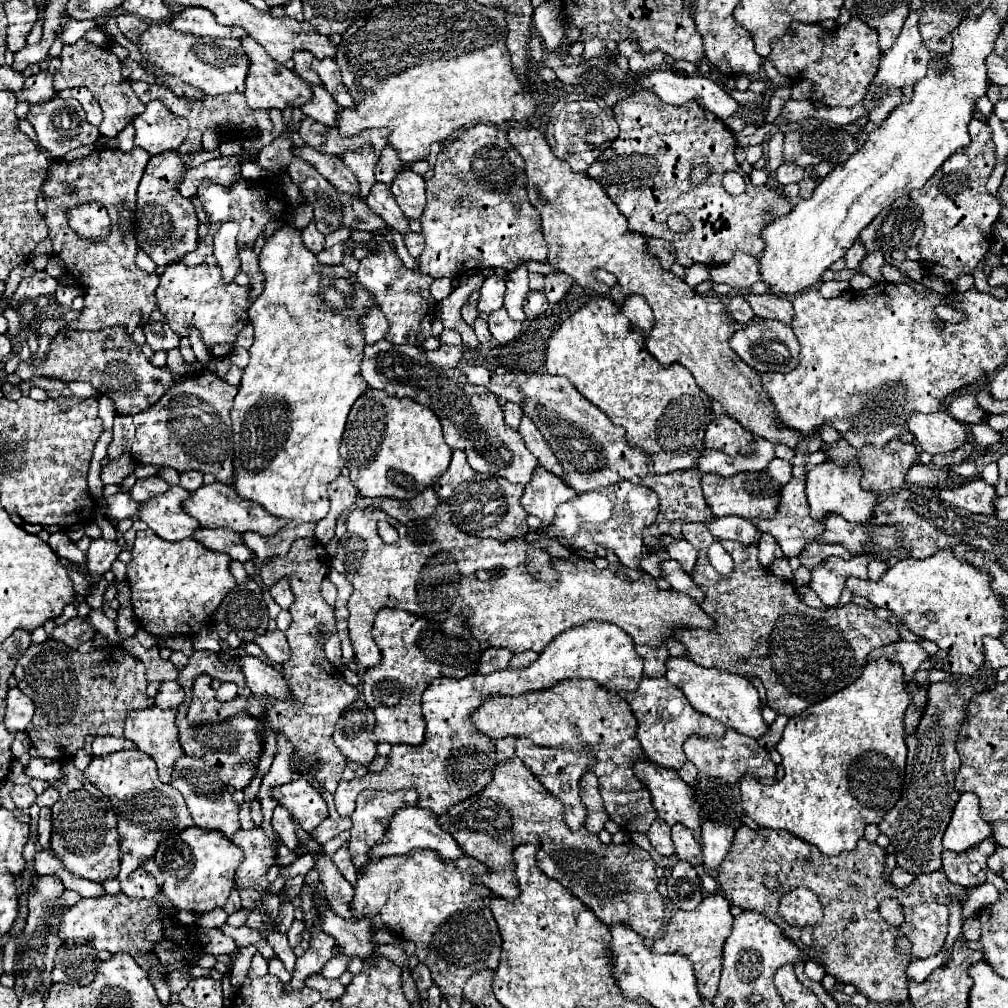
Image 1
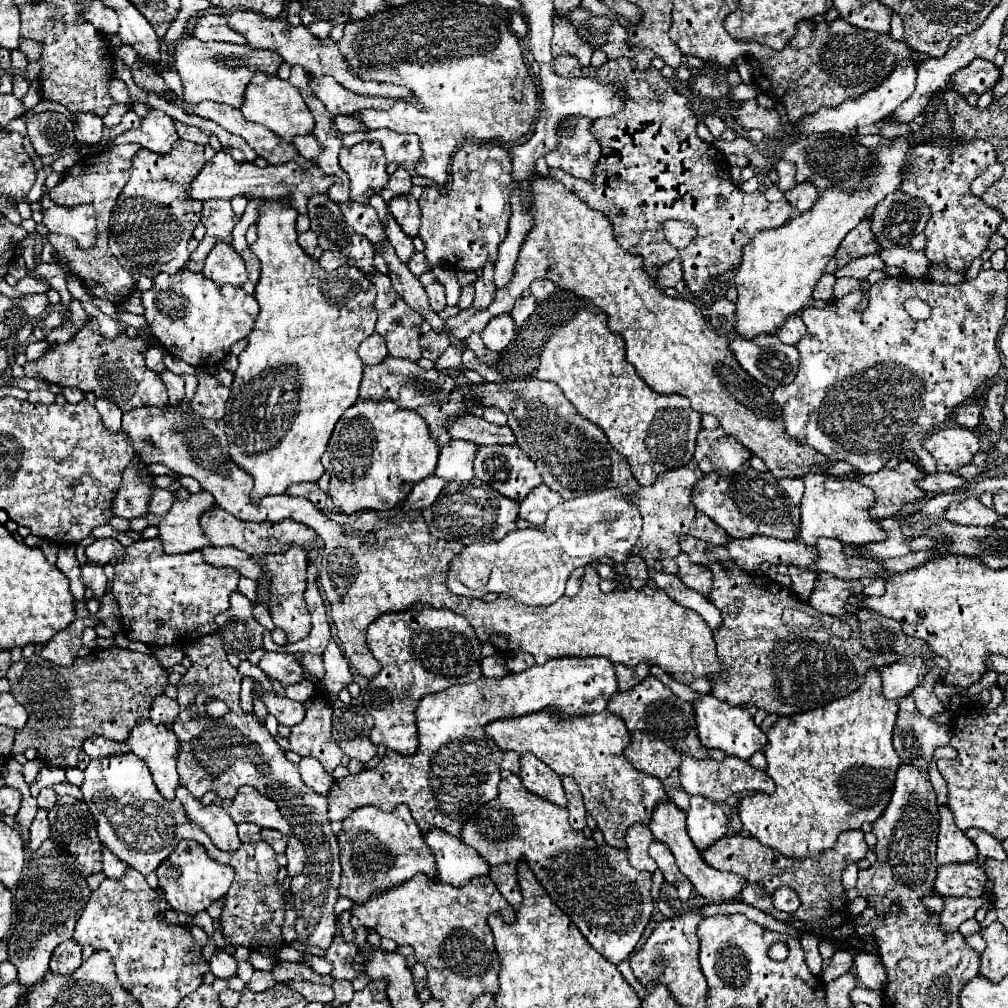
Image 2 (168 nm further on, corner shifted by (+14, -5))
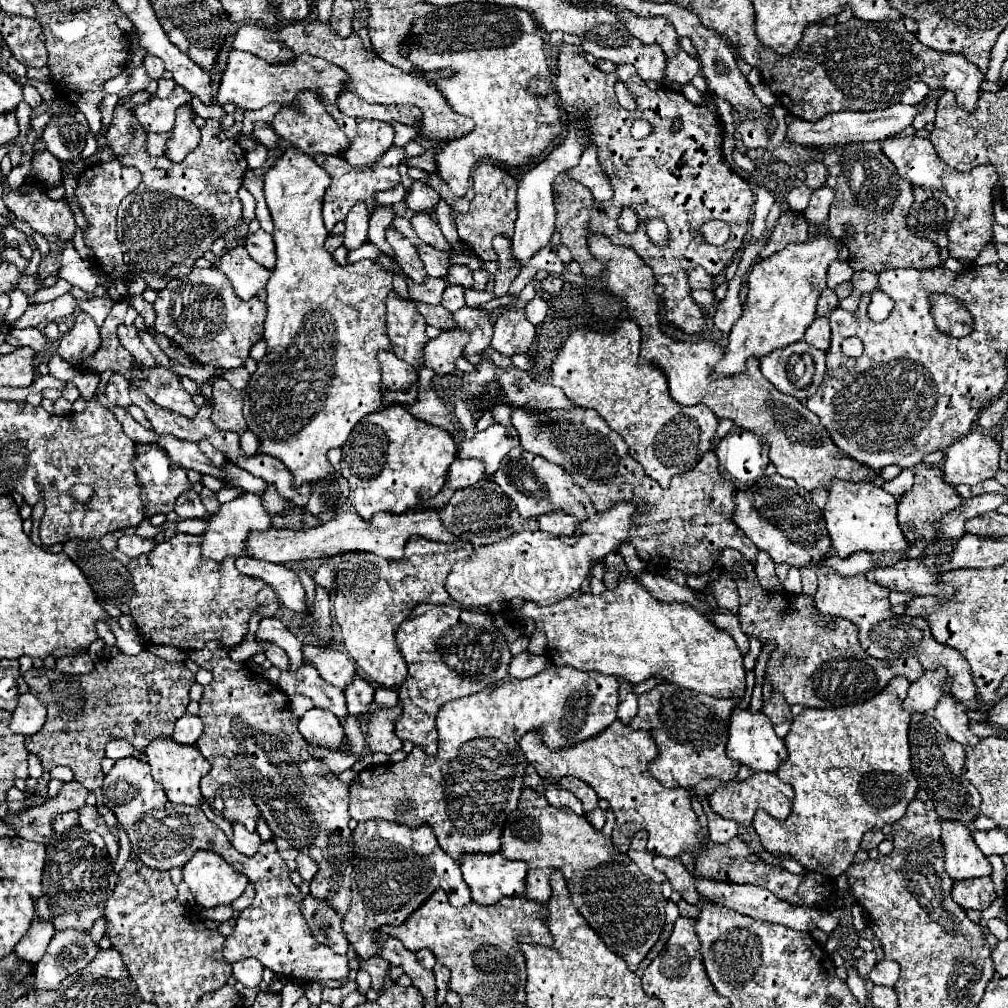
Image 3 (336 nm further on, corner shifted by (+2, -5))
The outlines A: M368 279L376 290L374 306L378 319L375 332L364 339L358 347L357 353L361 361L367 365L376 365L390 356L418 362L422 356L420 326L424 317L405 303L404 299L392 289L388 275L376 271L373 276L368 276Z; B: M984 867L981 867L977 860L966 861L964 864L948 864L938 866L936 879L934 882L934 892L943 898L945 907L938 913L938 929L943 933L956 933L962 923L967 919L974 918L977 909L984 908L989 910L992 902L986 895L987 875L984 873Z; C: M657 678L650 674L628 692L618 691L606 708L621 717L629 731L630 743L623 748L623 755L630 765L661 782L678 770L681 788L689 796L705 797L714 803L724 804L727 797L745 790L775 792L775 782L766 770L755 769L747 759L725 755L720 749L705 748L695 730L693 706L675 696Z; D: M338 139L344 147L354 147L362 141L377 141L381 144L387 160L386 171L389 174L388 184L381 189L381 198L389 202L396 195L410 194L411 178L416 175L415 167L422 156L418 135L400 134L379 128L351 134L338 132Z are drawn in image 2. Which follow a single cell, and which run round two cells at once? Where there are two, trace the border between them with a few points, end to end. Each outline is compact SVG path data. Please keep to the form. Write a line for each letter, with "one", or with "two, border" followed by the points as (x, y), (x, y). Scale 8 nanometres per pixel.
A: two, border (375, 332), (382, 337), (388, 355)
B: two, border (984, 896), (963, 896), (942, 897)
C: two, border (725, 755), (722, 759), (716, 760), (696, 758), (683, 753), (679, 757), (678, 769)
D: two, border (389, 174), (398, 166), (403, 166), (411, 176)

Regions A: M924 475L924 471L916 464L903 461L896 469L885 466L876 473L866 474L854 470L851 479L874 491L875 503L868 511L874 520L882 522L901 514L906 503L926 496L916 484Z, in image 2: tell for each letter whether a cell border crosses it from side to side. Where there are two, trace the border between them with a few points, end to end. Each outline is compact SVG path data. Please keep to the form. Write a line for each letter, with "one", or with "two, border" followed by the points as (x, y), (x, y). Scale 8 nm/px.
A: one

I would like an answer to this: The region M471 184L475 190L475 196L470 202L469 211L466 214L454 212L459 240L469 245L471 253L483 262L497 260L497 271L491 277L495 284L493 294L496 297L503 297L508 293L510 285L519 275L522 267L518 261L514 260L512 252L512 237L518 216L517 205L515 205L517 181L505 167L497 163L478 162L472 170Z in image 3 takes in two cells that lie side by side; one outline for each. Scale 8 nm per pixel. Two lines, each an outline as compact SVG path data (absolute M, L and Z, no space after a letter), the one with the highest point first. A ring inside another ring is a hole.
M478 162L472 170L471 184L475 196L470 202L469 211L466 214L454 212L459 240L469 245L471 253L483 262L496 261L497 252L493 249L493 238L496 235L512 238L514 235L515 220L518 216L517 205L515 205L517 181L505 167L497 163Z
M496 235L492 244L493 249L497 252L498 265L495 275L491 277L495 284L493 294L496 297L503 297L508 293L510 285L516 279L515 277L519 275L522 266L514 260L512 238Z

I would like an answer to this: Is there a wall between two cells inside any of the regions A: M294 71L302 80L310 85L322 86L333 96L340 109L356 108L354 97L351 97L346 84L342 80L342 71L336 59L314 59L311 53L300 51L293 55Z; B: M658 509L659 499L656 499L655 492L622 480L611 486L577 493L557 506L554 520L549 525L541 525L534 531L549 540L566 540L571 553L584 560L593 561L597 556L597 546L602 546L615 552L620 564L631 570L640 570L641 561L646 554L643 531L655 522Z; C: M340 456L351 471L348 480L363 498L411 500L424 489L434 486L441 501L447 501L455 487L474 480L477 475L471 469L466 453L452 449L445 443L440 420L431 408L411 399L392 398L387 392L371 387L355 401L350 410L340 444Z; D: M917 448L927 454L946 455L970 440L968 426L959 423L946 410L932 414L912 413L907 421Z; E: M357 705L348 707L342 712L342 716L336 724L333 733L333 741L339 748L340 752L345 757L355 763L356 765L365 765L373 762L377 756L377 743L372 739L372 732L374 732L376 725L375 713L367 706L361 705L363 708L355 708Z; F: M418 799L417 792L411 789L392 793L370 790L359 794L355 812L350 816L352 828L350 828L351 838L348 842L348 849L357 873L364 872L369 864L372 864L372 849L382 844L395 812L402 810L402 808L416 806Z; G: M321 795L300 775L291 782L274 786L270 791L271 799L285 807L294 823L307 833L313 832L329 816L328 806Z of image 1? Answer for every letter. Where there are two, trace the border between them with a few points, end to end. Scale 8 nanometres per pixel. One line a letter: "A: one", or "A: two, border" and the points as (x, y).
A: two, border (313, 58), (310, 67), (316, 73), (323, 86)
B: one
C: two, border (452, 449), (449, 463), (434, 485)
D: one
E: one
F: one
G: one

